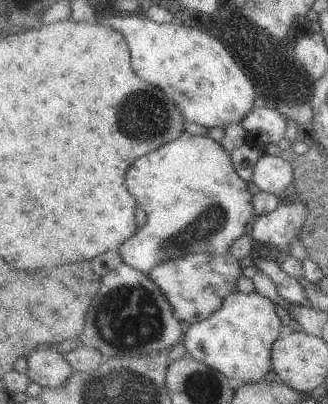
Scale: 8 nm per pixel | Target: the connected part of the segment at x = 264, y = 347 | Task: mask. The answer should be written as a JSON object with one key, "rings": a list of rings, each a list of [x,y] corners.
{"rings":[[[256,291],[250,294],[238,292],[231,294],[212,318],[188,328],[184,341],[196,360],[219,370],[228,378],[253,383],[264,380],[264,376],[273,370],[273,348],[281,338],[282,326],[284,320],[272,298]]]}

